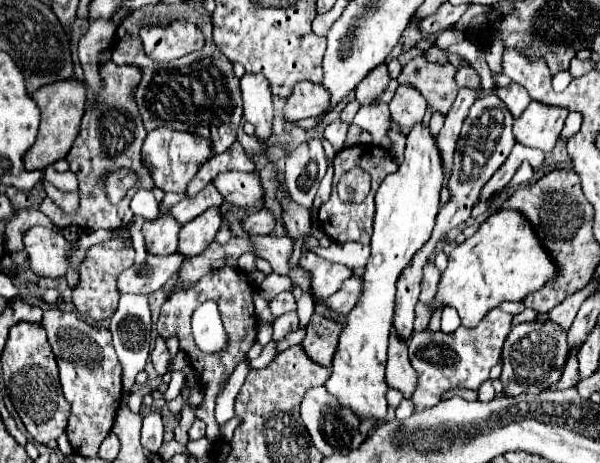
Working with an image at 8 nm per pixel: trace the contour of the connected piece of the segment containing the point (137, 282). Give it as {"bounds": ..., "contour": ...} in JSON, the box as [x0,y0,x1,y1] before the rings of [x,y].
{"bounds":[117,252,183,294],"contour":[[[173,252],[169,258],[145,258],[143,264],[123,270],[117,278],[117,290],[121,294],[149,294],[163,288],[181,266],[183,258]]]}

